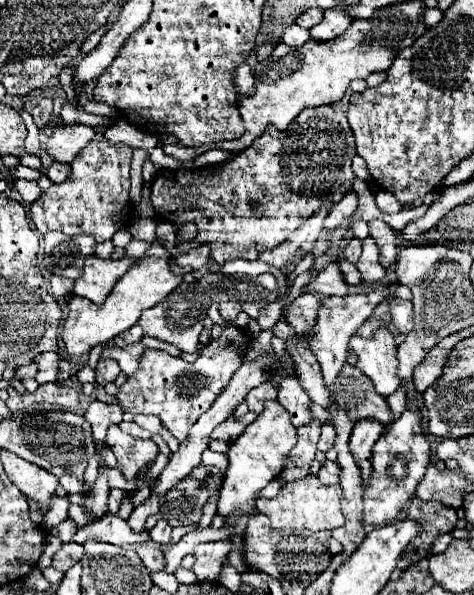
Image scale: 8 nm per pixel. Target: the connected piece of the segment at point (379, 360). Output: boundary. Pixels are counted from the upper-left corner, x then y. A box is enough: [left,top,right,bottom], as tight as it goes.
[349,323,403,397]

